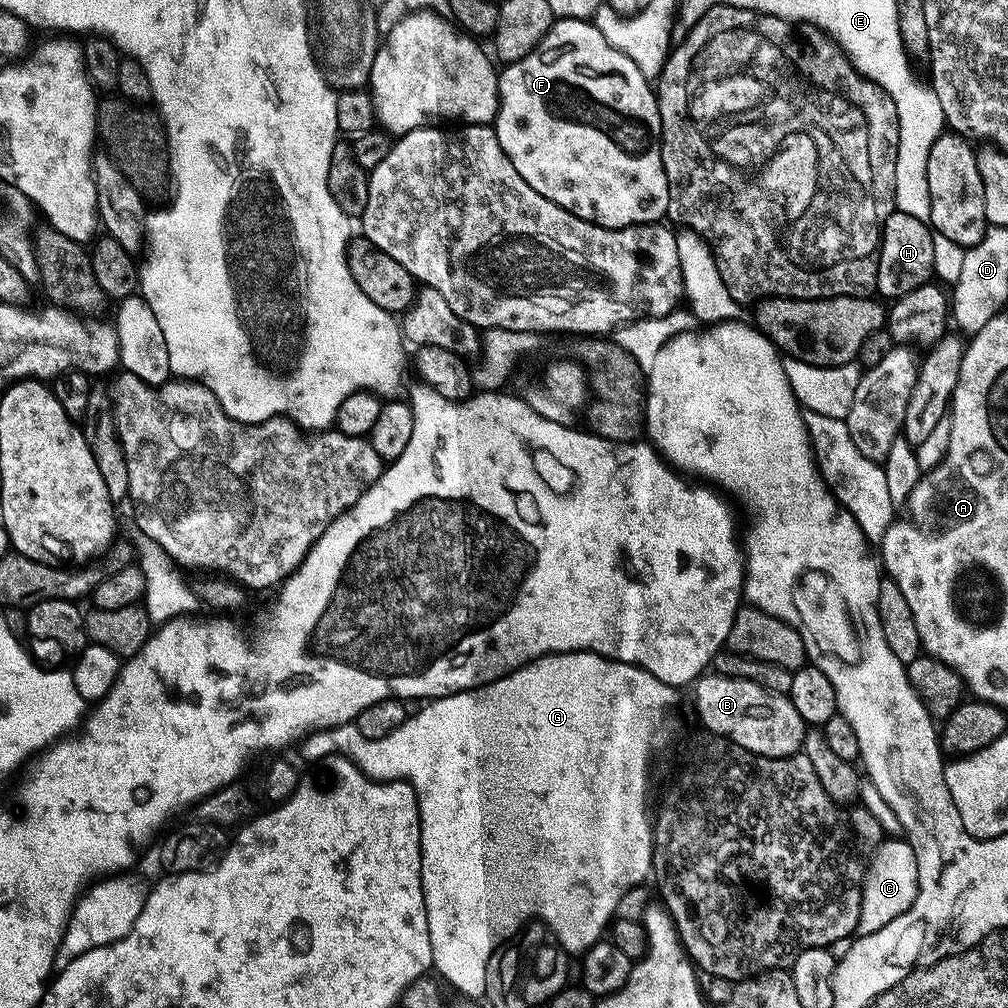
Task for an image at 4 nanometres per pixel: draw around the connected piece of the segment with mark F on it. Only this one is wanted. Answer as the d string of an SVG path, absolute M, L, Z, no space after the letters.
M557 19L535 50L526 54L526 58L507 65L503 71L498 76L500 109L497 110L494 121L496 137L502 150L506 150L506 158L514 162L514 170L518 170L518 174L522 174L522 178L526 178L526 182L530 182L530 186L542 194L542 198L550 198L550 202L562 206L570 214L603 228L629 228L635 224L655 224L665 219L663 216L670 212L670 199L666 170L662 166L660 153L660 111L656 105L656 93L653 85L642 78L642 70L638 70L638 66L634 66L634 62L630 62L622 50L614 50L614 46L602 38L595 23L588 20Z

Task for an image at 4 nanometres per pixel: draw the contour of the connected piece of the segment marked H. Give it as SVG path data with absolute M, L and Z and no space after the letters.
M892 212L890 218L886 218L884 231L880 234L876 292L881 297L895 298L905 296L910 290L929 283L934 276L934 250L937 247L937 237L925 221L914 218L914 214Z

